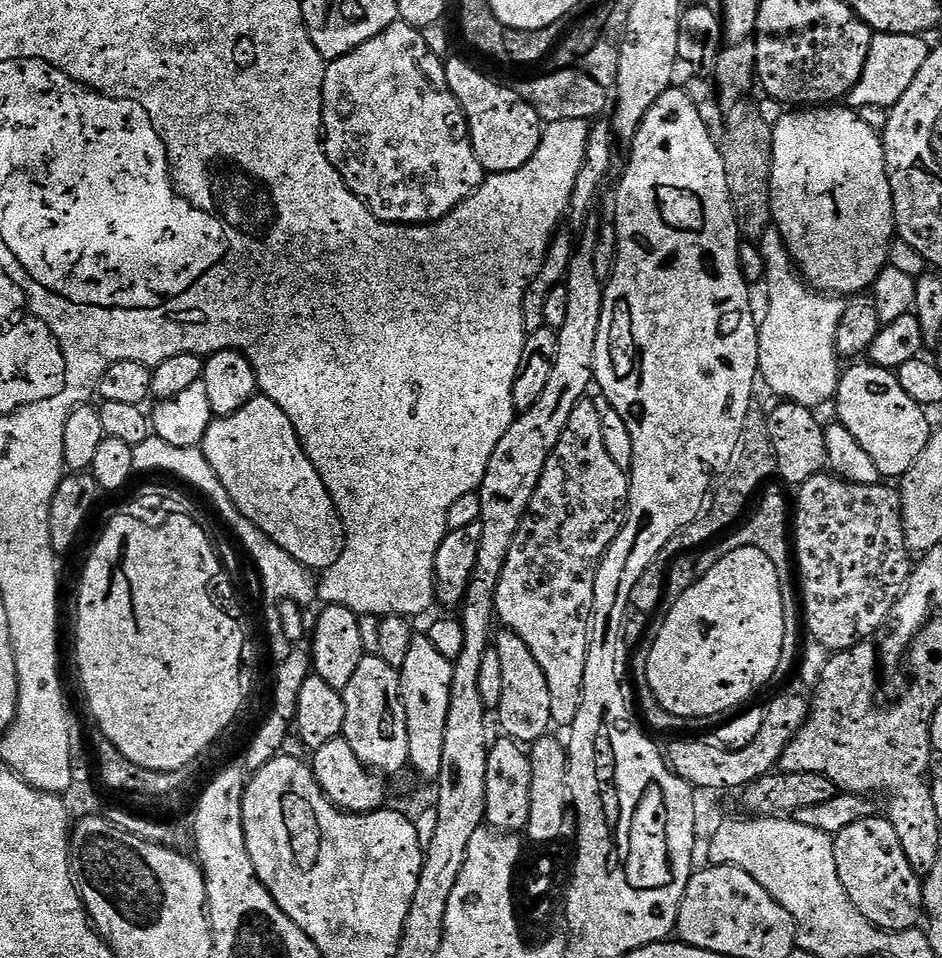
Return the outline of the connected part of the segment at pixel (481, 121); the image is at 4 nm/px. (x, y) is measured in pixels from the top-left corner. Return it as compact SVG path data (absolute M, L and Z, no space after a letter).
M449 55L444 69L448 88L458 98L464 116L468 119L468 134L485 173L513 172L526 166L526 162L534 158L540 145L542 121L538 110L534 110L530 102L523 100L515 87L507 88L506 85L491 80L486 73L479 72L460 56Z

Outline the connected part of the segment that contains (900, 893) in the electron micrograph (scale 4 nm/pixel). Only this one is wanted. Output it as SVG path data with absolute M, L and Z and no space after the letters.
M877 814L862 822L854 822L854 826L846 826L846 830L835 833L834 862L838 866L838 878L854 906L862 910L862 918L870 918L874 926L887 932L910 930L917 927L925 919L924 885L922 878L910 866L910 858L898 838L898 830L894 830L891 820Z

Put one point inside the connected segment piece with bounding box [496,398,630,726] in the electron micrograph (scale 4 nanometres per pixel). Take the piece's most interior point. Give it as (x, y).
(545, 594)

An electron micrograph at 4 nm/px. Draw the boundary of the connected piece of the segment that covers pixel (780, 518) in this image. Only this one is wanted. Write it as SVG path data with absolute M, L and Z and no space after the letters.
M769 483L763 489L763 492L765 491L764 497L762 497L763 492L759 497L759 500L761 499L760 505L757 506L756 513L752 516L752 521L749 524L741 523L727 537L727 539L729 538L727 545L729 549L757 548L762 550L774 562L774 566L778 570L780 589L784 595L784 621L786 622L782 658L778 662L778 673L780 674L786 674L795 666L796 655L800 652L800 632L802 636L802 604L798 599L798 568L794 563L794 544L790 539L790 496L788 500L788 496L783 490L785 491L779 483Z

